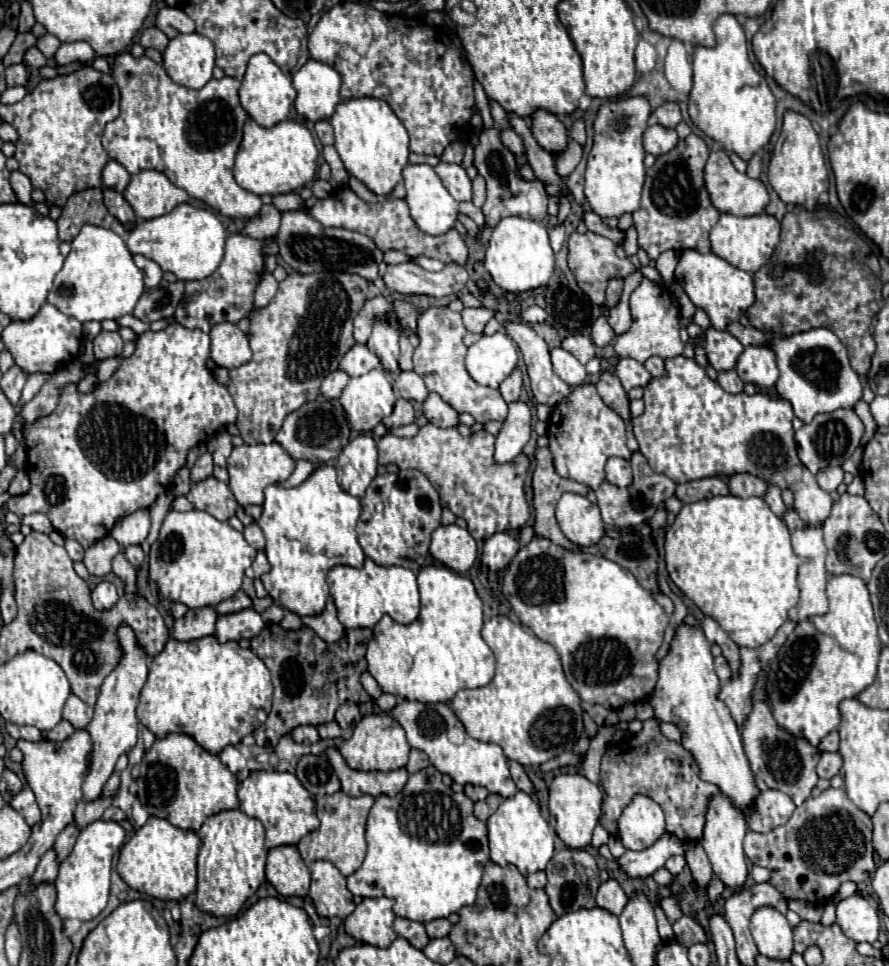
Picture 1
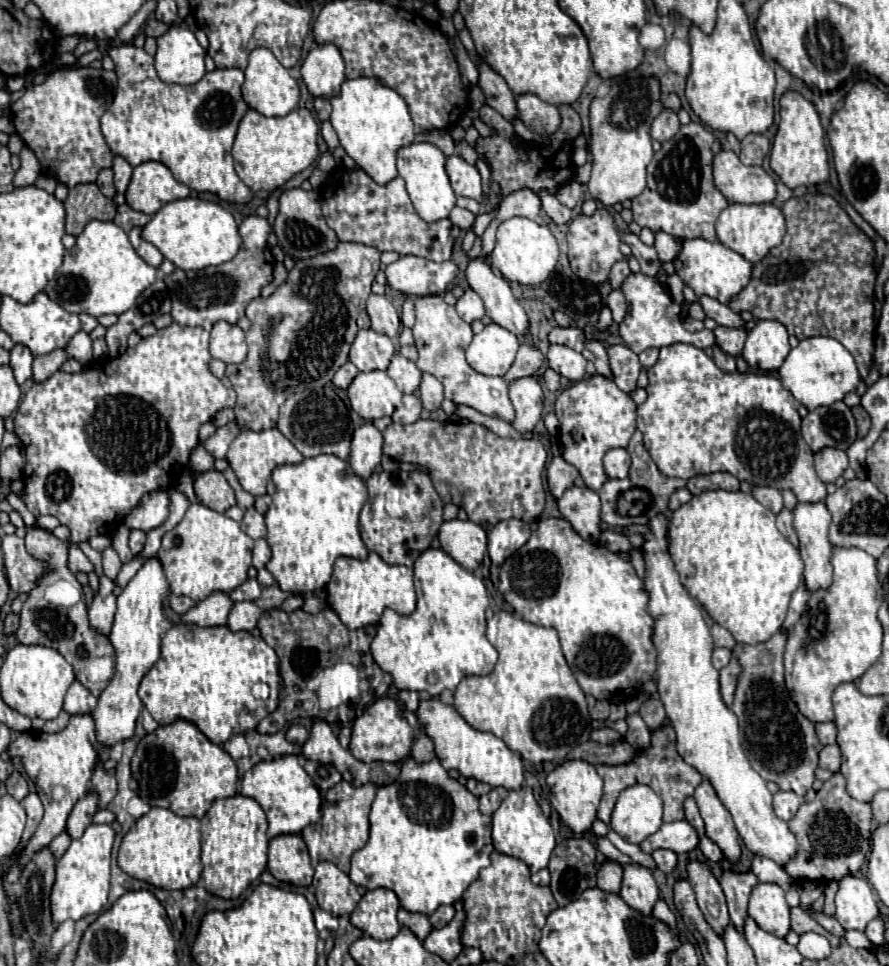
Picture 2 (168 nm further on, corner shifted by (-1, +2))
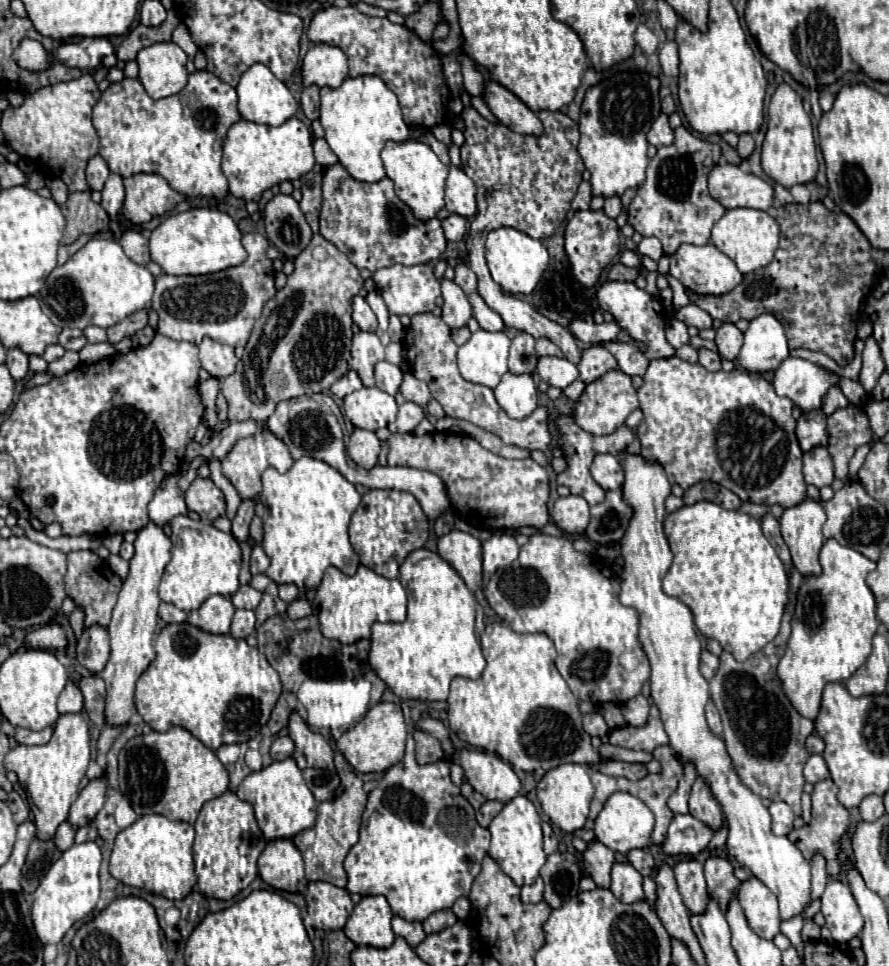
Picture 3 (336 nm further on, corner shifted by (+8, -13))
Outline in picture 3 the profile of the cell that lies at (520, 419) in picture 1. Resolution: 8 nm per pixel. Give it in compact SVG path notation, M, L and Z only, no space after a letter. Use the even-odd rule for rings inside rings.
M507 372L493 392L501 408L513 420L523 420L537 408L537 386L527 374L515 376Z

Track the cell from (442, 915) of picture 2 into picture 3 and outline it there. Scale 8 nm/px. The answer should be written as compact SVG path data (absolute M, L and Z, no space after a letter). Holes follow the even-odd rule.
M441 910L441 912L431 914L431 916L423 922L423 928L425 928L427 934L433 934L433 932L445 930L447 926L451 926L451 924L455 924L455 922L457 922L457 918L455 918L455 914L453 914L451 910Z

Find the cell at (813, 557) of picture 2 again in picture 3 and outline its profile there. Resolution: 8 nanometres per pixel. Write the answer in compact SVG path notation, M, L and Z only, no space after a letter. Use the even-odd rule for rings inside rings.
M807 498L805 502L793 506L793 508L787 508L781 516L781 536L785 540L785 544L789 546L791 550L791 558L793 558L793 564L795 568L803 574L803 576L819 576L821 574L821 566L819 566L819 550L825 542L823 538L823 524L825 524L825 512L823 512L823 506L811 498Z

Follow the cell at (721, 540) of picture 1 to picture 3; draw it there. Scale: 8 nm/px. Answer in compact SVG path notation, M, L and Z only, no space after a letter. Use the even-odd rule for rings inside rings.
M697 502L667 514L665 536L673 552L673 564L663 580L663 590L691 608L695 626L703 636L717 640L735 660L747 660L777 636L785 604L789 602L789 582L781 558L761 532L759 520L739 510L725 510L713 502Z

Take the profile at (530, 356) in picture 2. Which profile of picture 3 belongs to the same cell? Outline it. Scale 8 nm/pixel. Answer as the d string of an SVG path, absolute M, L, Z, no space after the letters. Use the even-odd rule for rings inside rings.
M521 332L513 338L511 342L511 352L509 352L509 372L529 372L535 374L537 370L537 354L535 354L535 338Z

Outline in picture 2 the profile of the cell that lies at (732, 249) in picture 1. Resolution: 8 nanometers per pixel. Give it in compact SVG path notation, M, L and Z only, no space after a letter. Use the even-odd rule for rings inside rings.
M732 203L720 213L720 217L716 221L716 233L718 233L720 243L734 249L742 257L746 257L750 263L758 263L760 259L764 259L768 255L768 251L772 247L778 247L782 243L784 215L772 203L760 203L760 205L758 203L752 203L752 205Z

